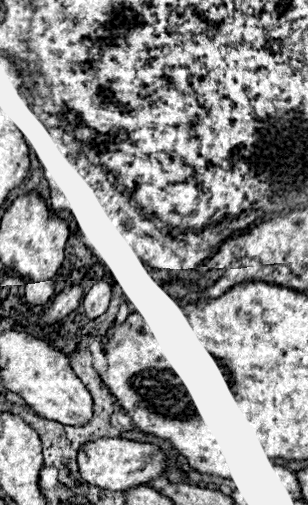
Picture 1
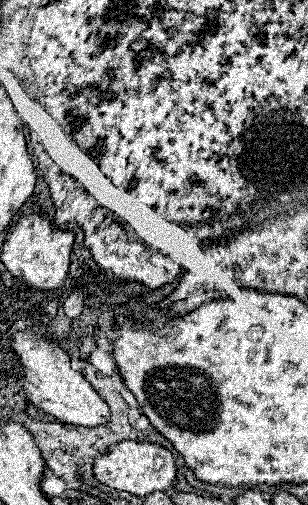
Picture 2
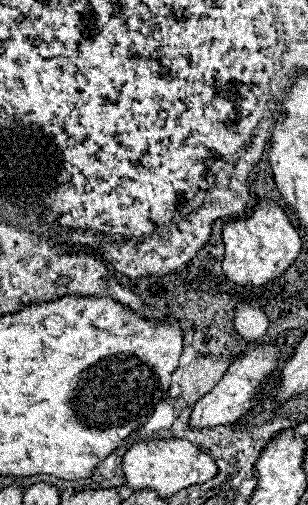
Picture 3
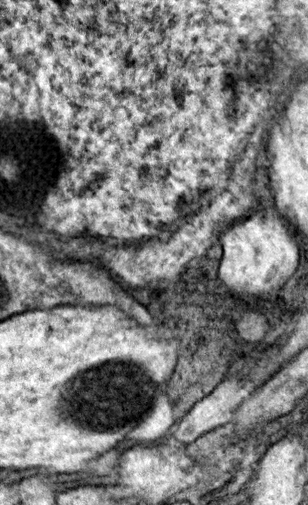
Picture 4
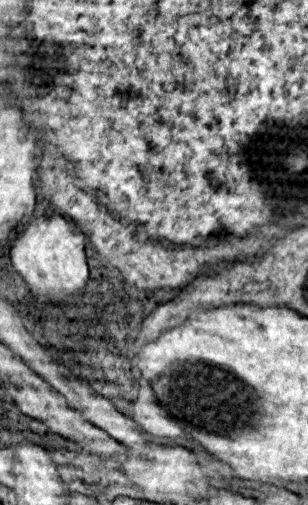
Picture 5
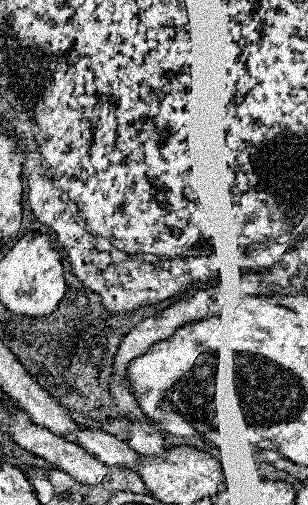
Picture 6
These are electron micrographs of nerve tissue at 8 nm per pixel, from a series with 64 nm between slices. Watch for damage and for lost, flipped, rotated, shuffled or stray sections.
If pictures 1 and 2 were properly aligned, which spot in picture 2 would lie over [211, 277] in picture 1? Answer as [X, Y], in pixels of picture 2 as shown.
[162, 294]

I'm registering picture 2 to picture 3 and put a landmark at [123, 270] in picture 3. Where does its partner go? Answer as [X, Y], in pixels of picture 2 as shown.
[161, 283]

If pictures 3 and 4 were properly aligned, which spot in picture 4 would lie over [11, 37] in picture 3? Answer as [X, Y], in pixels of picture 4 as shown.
[26, 29]

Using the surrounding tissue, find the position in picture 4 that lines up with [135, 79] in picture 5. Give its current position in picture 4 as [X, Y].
[167, 78]

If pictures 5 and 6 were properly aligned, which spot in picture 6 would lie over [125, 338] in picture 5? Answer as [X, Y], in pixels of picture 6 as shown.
[103, 353]

